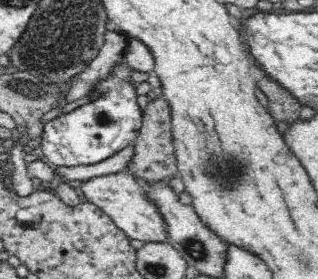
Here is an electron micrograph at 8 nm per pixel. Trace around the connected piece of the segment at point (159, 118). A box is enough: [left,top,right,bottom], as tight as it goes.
[128,98,178,183]

